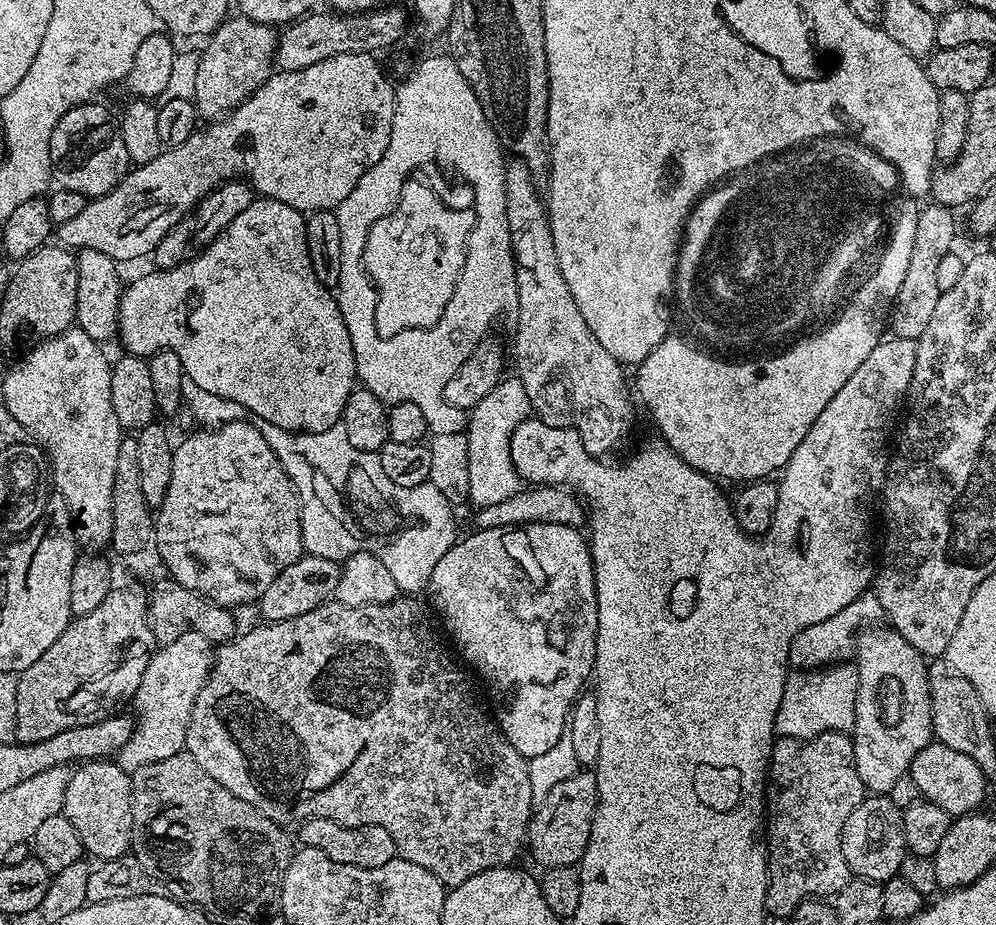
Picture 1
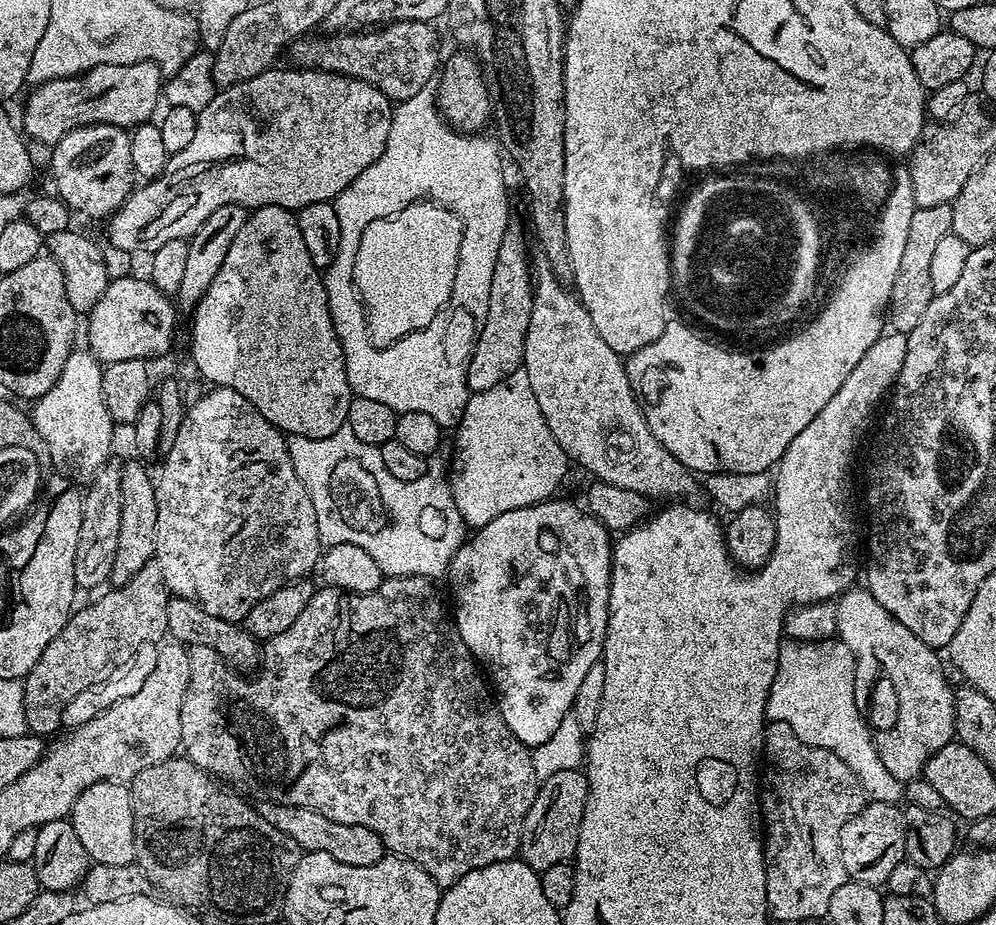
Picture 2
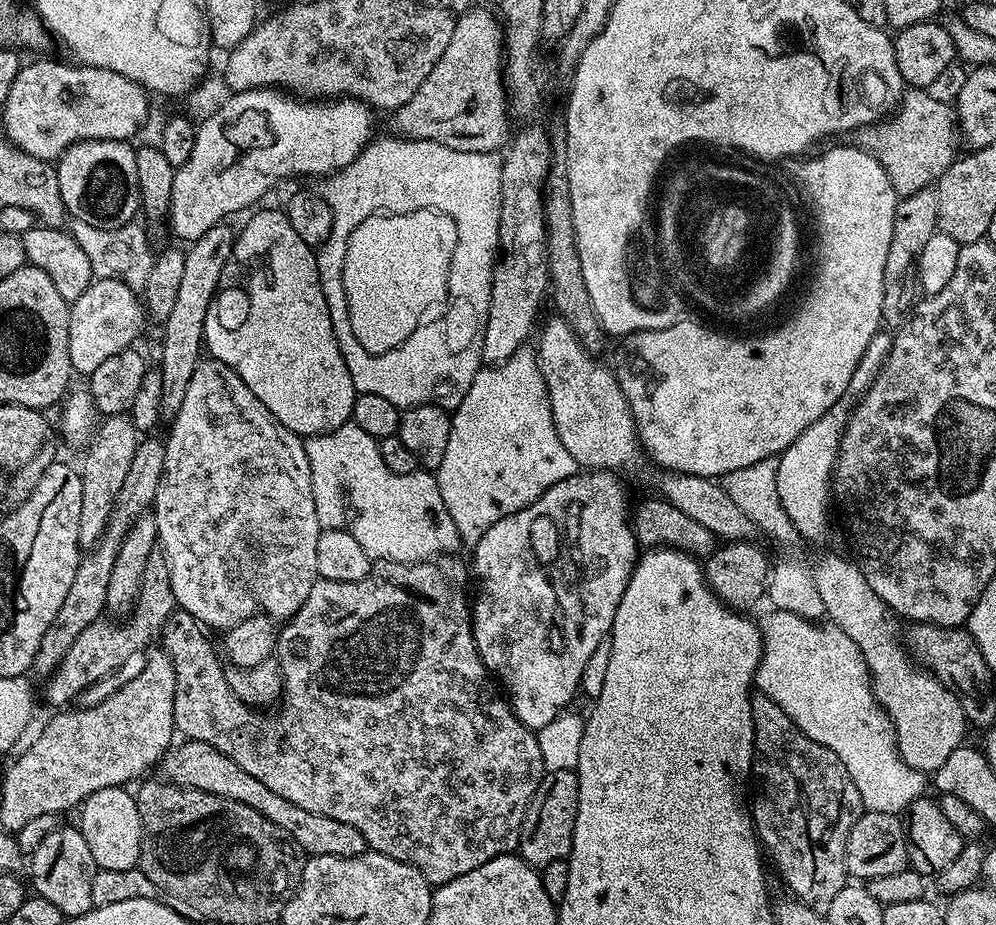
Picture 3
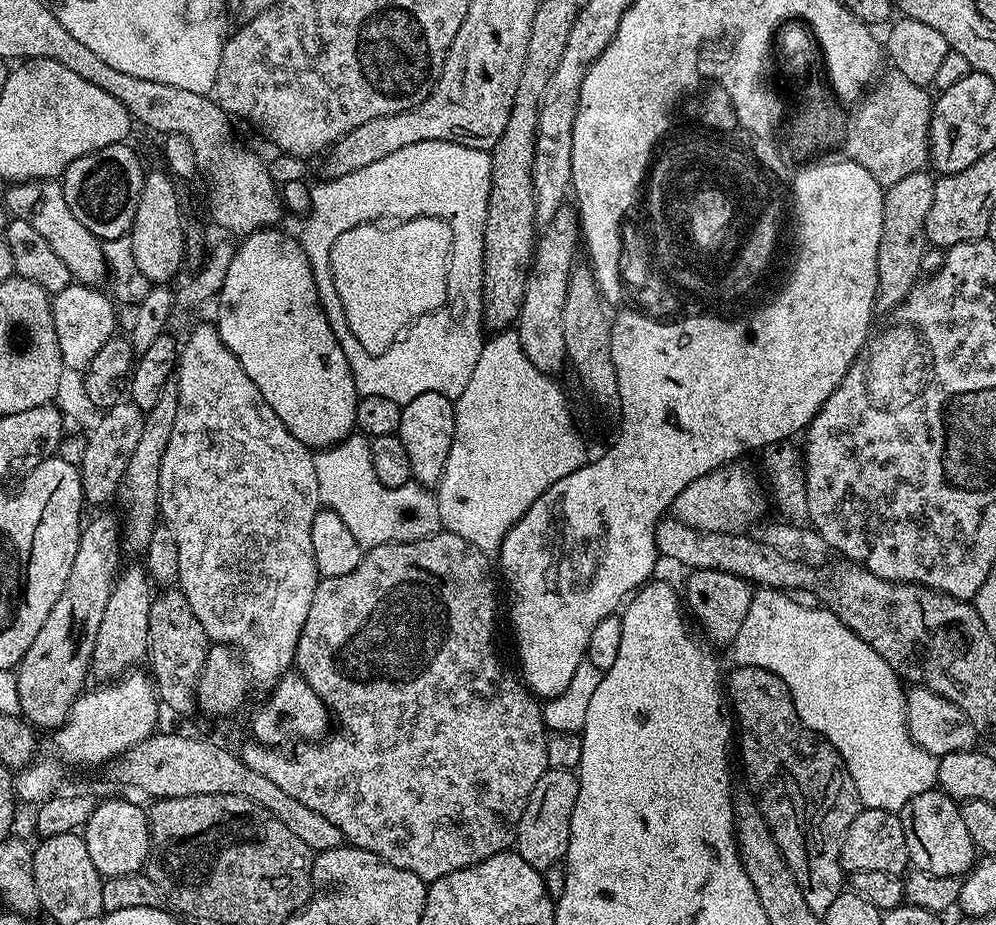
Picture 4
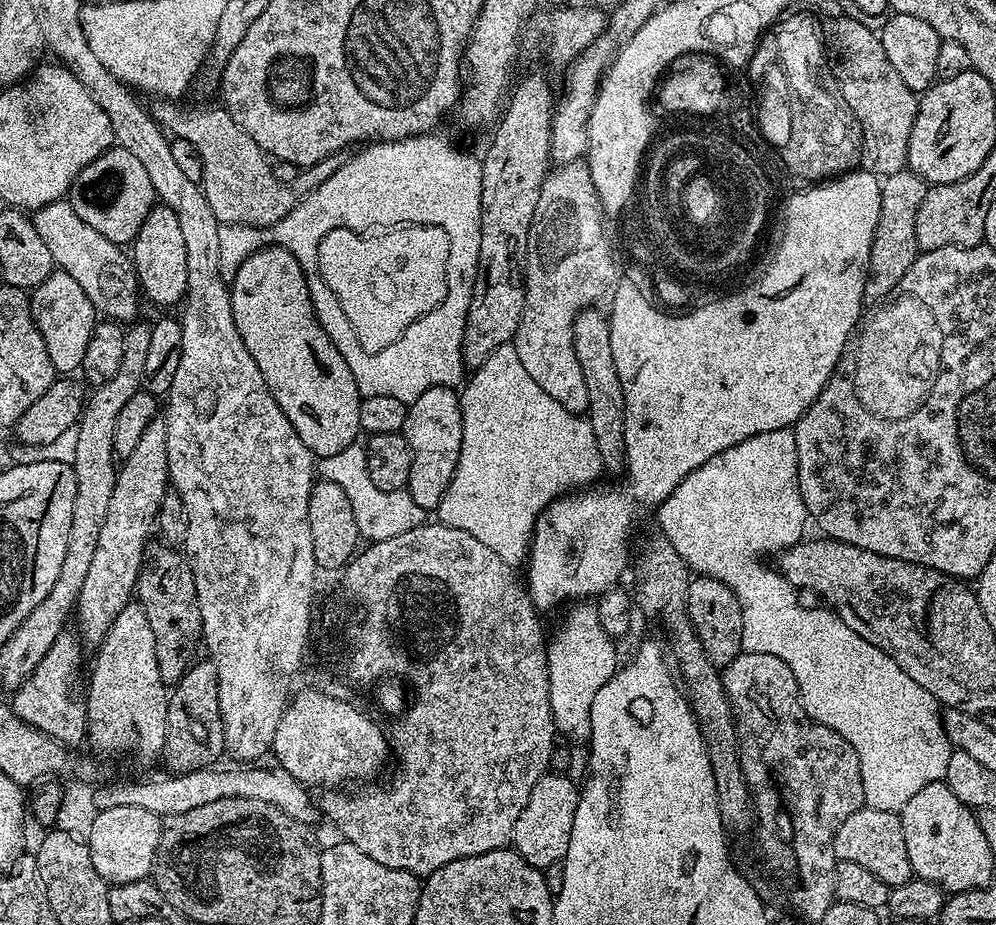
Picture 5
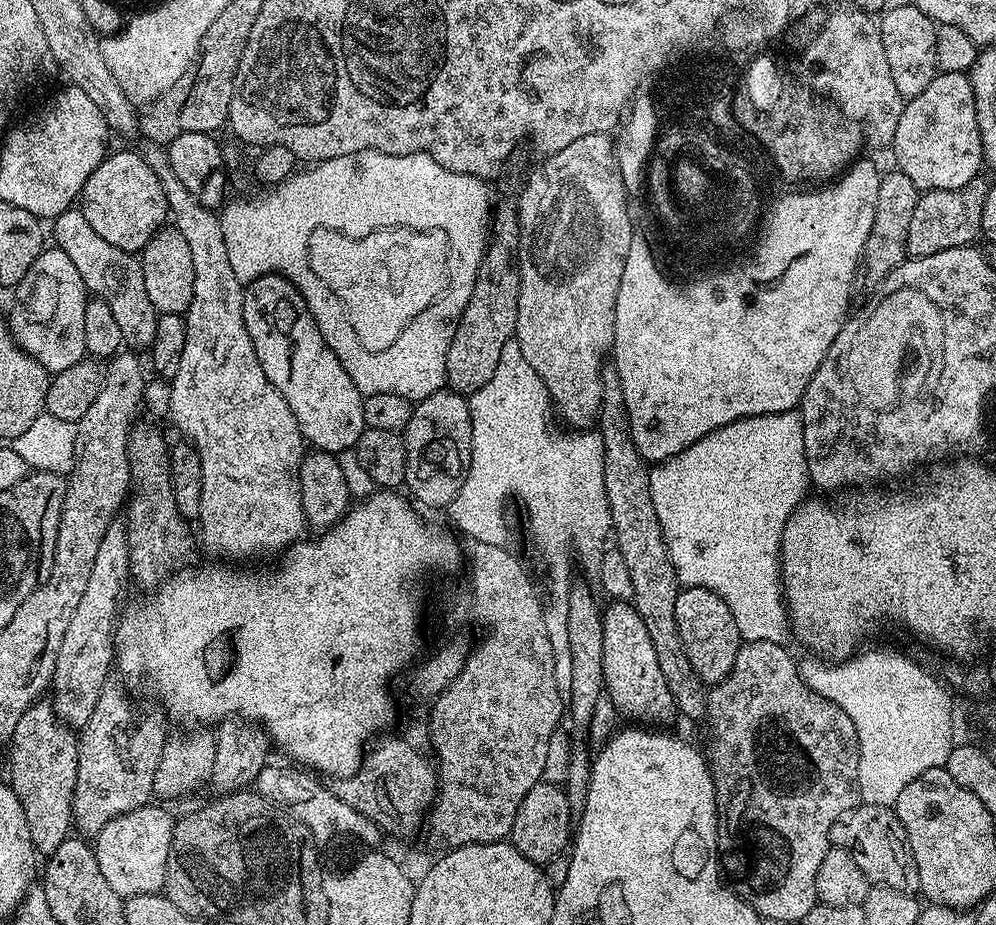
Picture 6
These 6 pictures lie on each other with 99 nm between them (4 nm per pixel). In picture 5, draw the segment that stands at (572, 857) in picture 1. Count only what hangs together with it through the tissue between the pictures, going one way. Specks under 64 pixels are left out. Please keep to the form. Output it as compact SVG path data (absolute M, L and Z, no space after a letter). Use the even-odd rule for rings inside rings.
M555 770L545 774L534 790L530 790L530 798L526 798L526 806L522 806L518 822L514 822L511 847L523 860L530 862L530 866L541 870L563 860L570 846L570 830L574 830L574 810L578 810L580 788L568 776Z

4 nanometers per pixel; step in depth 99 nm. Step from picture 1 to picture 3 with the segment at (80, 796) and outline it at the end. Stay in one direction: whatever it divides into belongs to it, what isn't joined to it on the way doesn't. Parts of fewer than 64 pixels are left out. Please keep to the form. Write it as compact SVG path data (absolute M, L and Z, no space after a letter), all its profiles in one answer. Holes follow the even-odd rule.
M127 787L98 790L84 799L78 809L78 827L99 870L130 870L140 862L142 818L138 818L135 795Z

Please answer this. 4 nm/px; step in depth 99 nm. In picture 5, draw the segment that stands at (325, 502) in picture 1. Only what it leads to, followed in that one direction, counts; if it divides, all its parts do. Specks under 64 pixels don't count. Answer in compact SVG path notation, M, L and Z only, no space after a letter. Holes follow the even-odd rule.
M359 443L346 446L346 450L338 450L338 454L323 457L319 461L318 472L323 479L338 482L338 486L342 486L346 498L350 498L354 522L358 522L358 530L365 541L394 538L394 534L406 534L406 530L414 530L414 526L425 523L425 509L414 502L408 491L387 492L374 486L370 470L366 470L366 454Z

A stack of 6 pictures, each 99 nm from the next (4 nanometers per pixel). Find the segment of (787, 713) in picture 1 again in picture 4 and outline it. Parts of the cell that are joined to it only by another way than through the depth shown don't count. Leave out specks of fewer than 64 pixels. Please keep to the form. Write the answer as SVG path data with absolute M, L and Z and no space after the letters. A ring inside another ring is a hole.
M757 587L752 594L750 610L742 621L742 630L738 630L730 651L739 667L770 670L770 674L782 678L790 690L800 721L838 750L846 770L850 770L850 778L854 778L854 786L864 808L898 814L910 798L918 798L918 794L926 794L937 787L939 759L919 748L910 738L906 722L905 685L886 658L858 638L858 634L854 634L854 630L845 626L833 612L802 606L784 590Z

